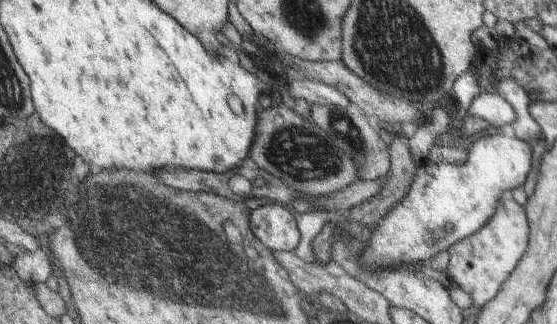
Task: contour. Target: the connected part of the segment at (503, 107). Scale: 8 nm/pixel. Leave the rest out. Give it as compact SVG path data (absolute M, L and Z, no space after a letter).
M495 91L479 92L465 115L485 119L491 126L491 132L507 131L510 122L514 120L514 111L511 111L510 104Z

